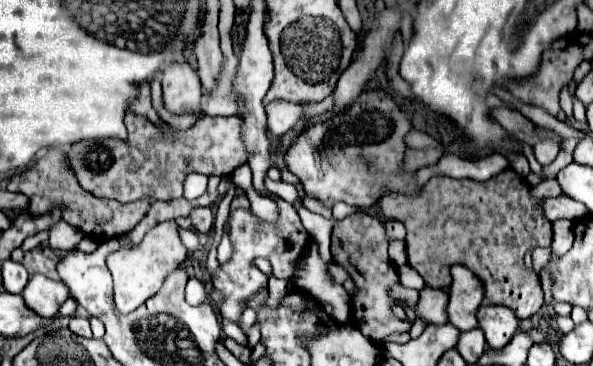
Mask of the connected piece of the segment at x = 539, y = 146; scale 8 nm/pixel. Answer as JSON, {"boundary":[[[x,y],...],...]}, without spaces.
{"boundary":[[[541,140],[535,146],[533,146],[533,154],[539,164],[547,166],[551,164],[557,155],[557,147],[554,147],[552,140]]]}

